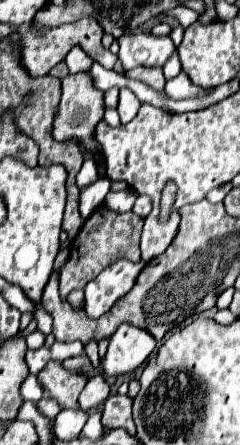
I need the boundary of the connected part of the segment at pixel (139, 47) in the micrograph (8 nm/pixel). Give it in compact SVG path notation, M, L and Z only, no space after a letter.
M150 32L124 34L118 38L118 44L118 58L124 70L132 70L136 66L162 66L176 50L170 36L154 36Z

